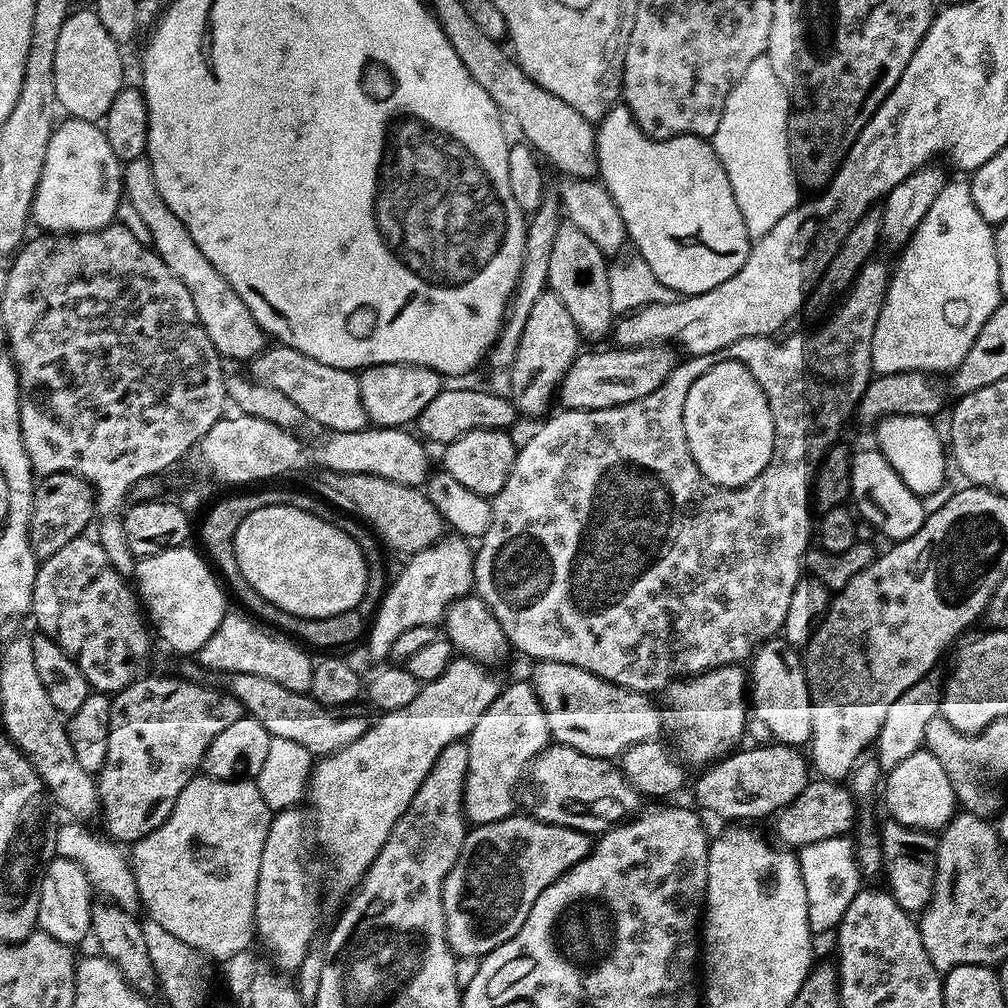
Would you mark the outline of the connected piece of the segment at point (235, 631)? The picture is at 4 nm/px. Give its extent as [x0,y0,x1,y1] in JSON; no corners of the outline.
[199,611,314,693]

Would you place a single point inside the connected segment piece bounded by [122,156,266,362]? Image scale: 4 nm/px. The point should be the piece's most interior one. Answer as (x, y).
(228, 324)

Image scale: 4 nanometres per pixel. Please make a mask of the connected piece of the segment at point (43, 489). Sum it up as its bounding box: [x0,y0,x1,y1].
[30,472,94,561]

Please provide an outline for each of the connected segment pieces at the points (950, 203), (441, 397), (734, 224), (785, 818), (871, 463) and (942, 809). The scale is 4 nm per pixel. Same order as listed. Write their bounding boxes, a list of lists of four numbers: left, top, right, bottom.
[[872,179,1002,376],[414,386,518,446],[596,106,753,297],[775,778,858,850],[850,448,928,542],[882,750,958,833]]

